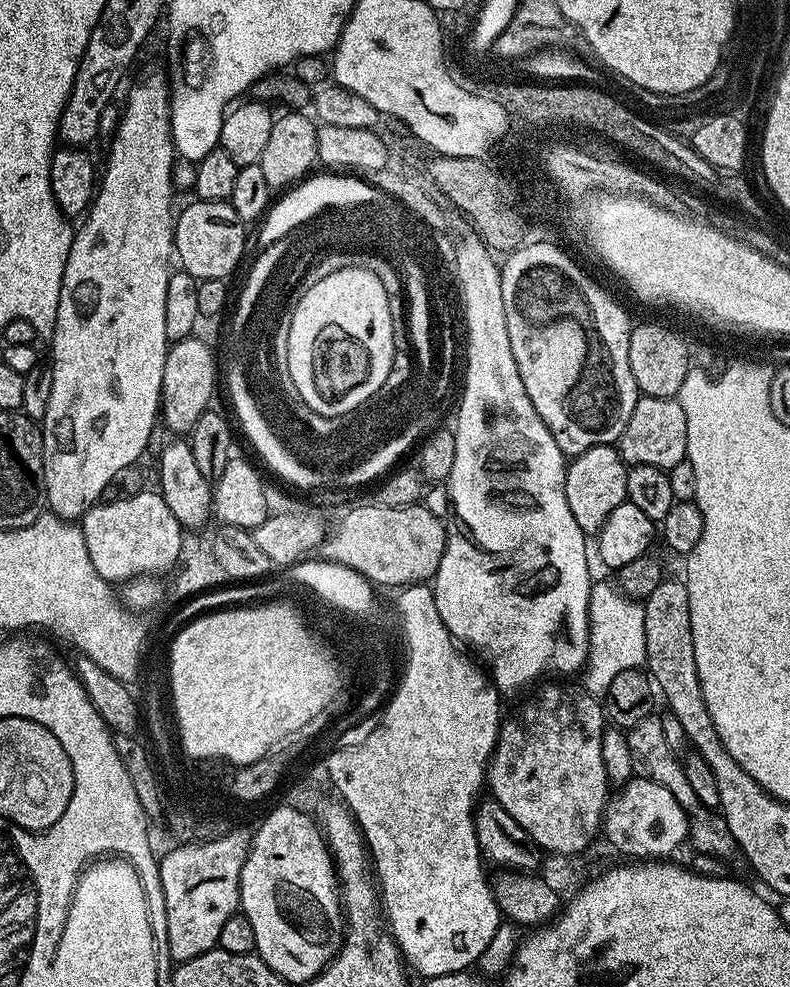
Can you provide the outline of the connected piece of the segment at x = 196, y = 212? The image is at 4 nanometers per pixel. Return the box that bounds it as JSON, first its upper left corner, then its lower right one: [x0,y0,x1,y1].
[174,199,246,281]

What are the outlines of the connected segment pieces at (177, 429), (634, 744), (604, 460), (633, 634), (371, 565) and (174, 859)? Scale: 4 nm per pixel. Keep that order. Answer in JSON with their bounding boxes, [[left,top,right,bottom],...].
[[160,338,216,434],[626,714,738,862],[566,444,628,533],[583,579,638,698],[318,502,445,590],[159,830,250,964]]

